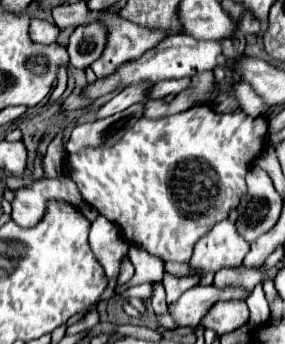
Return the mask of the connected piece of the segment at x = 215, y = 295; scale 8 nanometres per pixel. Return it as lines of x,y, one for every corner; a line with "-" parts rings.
195,286
187,290
173,306
169,306
169,314
179,322
179,326
197,326
207,314
207,310
221,300
247,300
251,290
245,290
241,286

